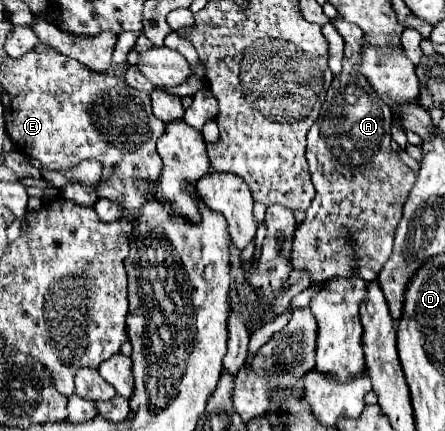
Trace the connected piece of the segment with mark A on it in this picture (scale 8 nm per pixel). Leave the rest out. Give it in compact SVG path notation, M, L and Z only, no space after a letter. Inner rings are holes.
M343 18L331 20L331 24L347 44L343 70L327 90L319 120L307 136L307 164L315 198L307 208L307 218L295 230L291 262L299 270L309 270L313 282L325 282L335 276L349 276L357 268L357 264L351 264L351 256L357 252L357 272L363 280L371 282L391 258L395 228L417 174L389 146L391 108L387 108L369 80L353 70L353 64L359 62L363 32ZM347 240L353 240L353 244L347 244Z

